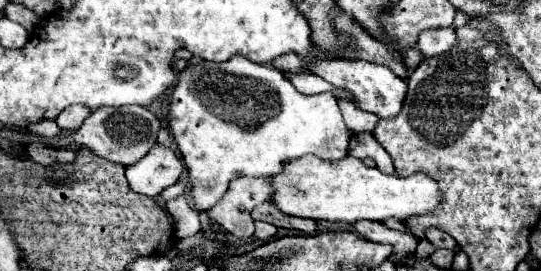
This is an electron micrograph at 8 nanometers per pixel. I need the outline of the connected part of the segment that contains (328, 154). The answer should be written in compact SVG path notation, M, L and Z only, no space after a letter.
M232 56L226 62L192 58L178 74L168 124L182 158L186 154L194 210L198 212L212 208L232 178L270 178L282 172L282 162L304 154L340 160L348 154L350 142L332 92L304 96L280 70L242 56Z

